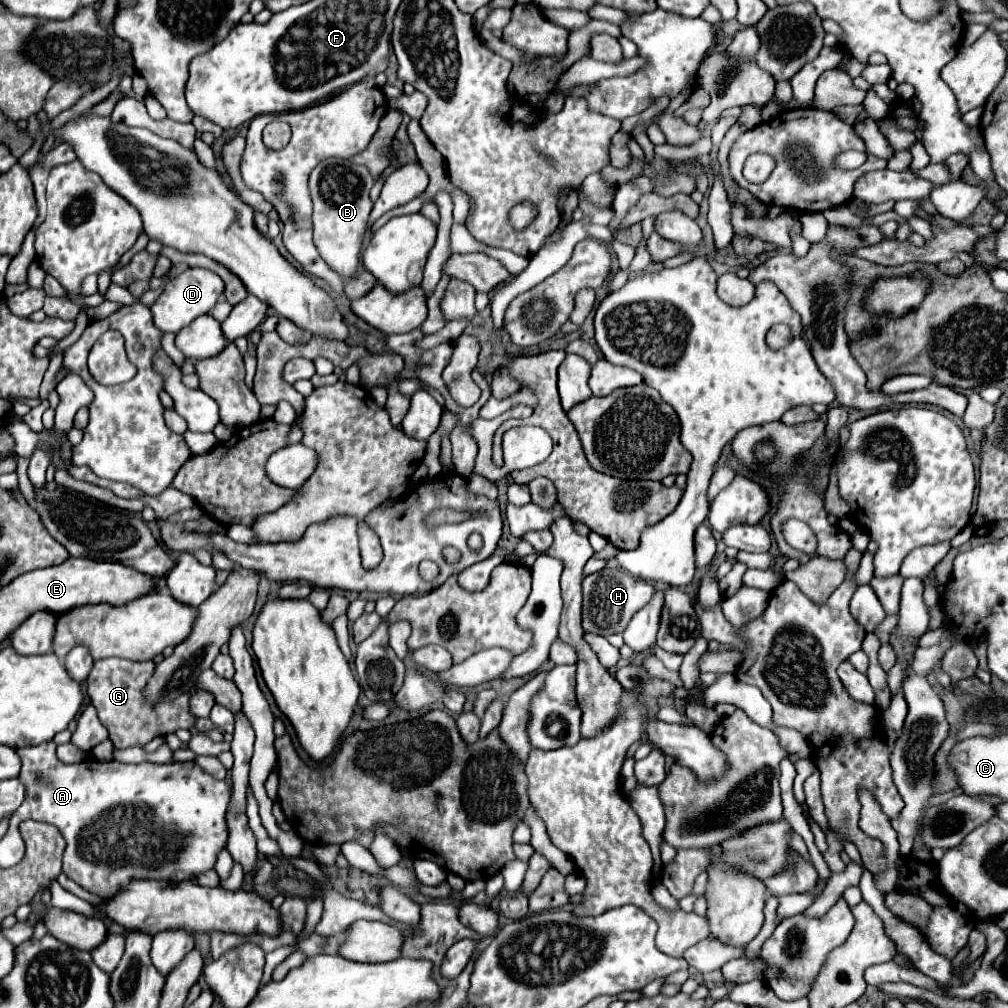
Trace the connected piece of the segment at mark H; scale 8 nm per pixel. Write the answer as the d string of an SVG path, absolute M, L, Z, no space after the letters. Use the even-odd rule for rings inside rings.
M608 561L608 565L602 571L592 573L582 581L582 591L584 591L584 607L582 607L584 631L594 631L598 635L608 637L612 633L624 633L632 615L650 601L656 589L654 585L628 575L614 561Z

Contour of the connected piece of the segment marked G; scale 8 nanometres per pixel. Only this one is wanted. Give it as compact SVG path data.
M102 659L94 661L94 667L86 679L88 697L98 711L102 725L108 729L114 747L124 749L132 745L144 745L154 737L164 737L168 733L176 733L178 729L194 729L196 717L190 713L190 693L174 699L174 701L158 701L152 705L144 697L144 687L148 679L154 675L154 661L126 661L126 659Z

